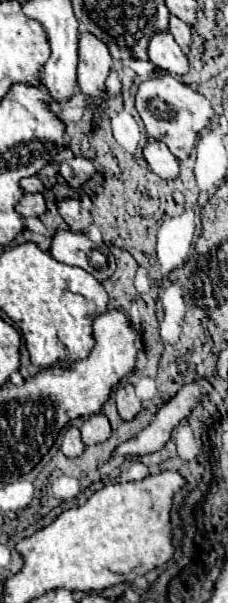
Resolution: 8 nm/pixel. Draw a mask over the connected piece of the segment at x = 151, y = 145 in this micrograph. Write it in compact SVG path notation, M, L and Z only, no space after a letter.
M148 140L144 146L144 158L154 174L160 178L176 178L178 176L178 160L176 156L168 150L168 146L160 140Z

